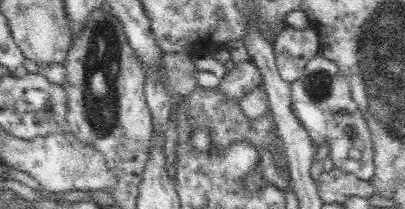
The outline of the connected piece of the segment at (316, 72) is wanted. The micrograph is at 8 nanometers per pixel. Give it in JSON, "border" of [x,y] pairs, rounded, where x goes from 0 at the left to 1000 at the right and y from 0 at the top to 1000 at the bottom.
{"border":[[[798,258],[775,263],[756,306],[743,373],[719,392],[719,498],[726,545],[763,632],[770,670],[788,699],[793,679],[807,679],[815,694],[812,746],[817,746],[822,794],[844,804],[844,823],[862,823],[899,866],[914,866],[921,852],[926,823],[921,670],[904,569],[872,478],[864,402],[827,297]]]}

